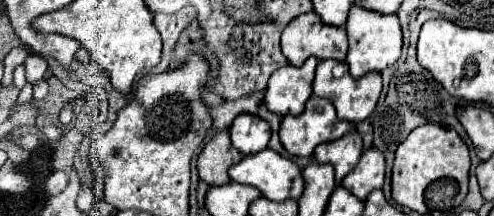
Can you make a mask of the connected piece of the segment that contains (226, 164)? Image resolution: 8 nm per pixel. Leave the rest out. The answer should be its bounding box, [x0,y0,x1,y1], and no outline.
[198,134,242,186]

